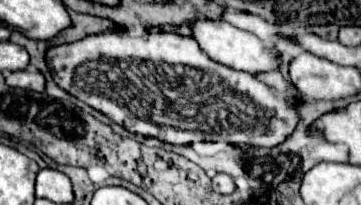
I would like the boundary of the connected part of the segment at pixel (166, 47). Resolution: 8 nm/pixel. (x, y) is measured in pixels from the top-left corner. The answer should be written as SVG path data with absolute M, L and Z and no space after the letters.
M127 33L89 35L75 43L51 47L47 51L47 65L55 83L67 93L105 113L131 133L155 137L171 145L225 141L231 145L255 145L271 149L289 139L299 125L299 115L293 101L279 99L251 73L235 71L213 61L193 37L181 37L177 33L149 33L147 37L131 37Z

